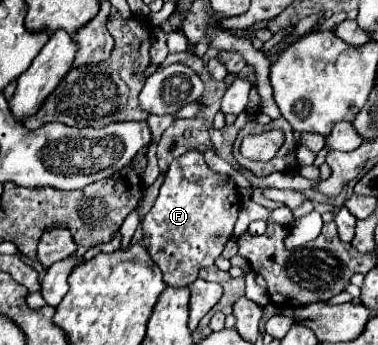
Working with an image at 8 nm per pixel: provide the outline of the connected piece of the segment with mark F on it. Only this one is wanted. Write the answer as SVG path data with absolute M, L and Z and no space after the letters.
M189 150L173 160L161 184L151 212L143 220L143 242L151 260L161 268L165 286L183 288L197 280L201 268L207 268L223 252L233 234L241 196L233 178L219 176L207 168L203 154Z

